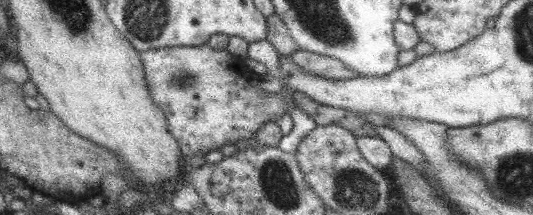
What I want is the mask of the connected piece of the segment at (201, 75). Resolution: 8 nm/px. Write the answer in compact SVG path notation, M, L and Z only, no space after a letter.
M201 43L201 45L191 45L191 47L183 45L148 49L147 51L141 51L139 54L141 69L143 70L143 76L145 76L146 85L148 86L148 93L150 94L152 101L157 104L157 108L161 109L161 113L165 116L165 120L167 120L167 129L173 136L173 139L177 140L182 155L191 157L193 154L202 152L203 150L219 150L219 147L222 147L225 144L235 144L239 140L246 141L255 137L255 132L259 130L261 124L265 124L265 122L277 122L280 115L289 110L290 103L286 102L279 93L274 94L273 96L265 96L260 91L259 86L261 75L256 74L245 66L244 58L237 57L237 55L231 56L226 49L213 49L209 44Z

